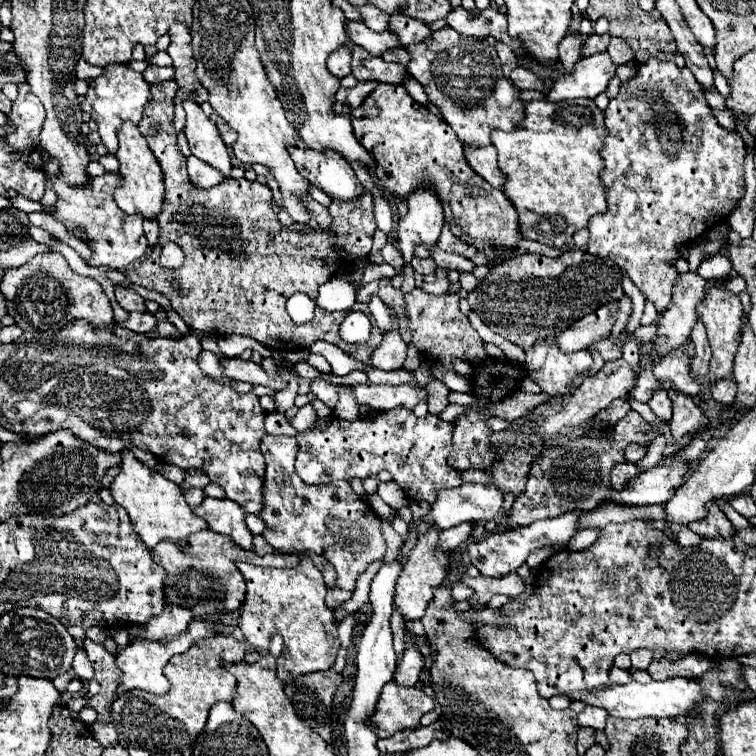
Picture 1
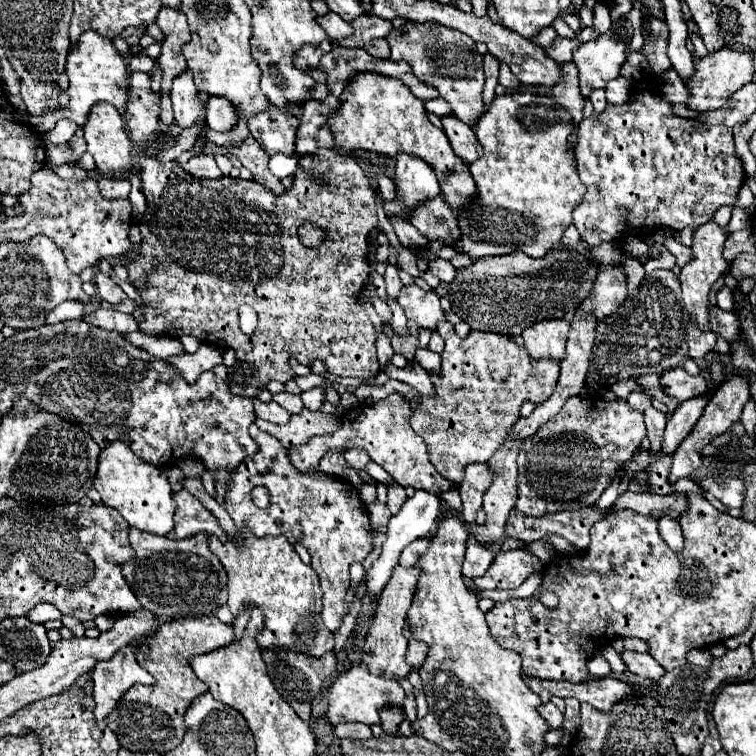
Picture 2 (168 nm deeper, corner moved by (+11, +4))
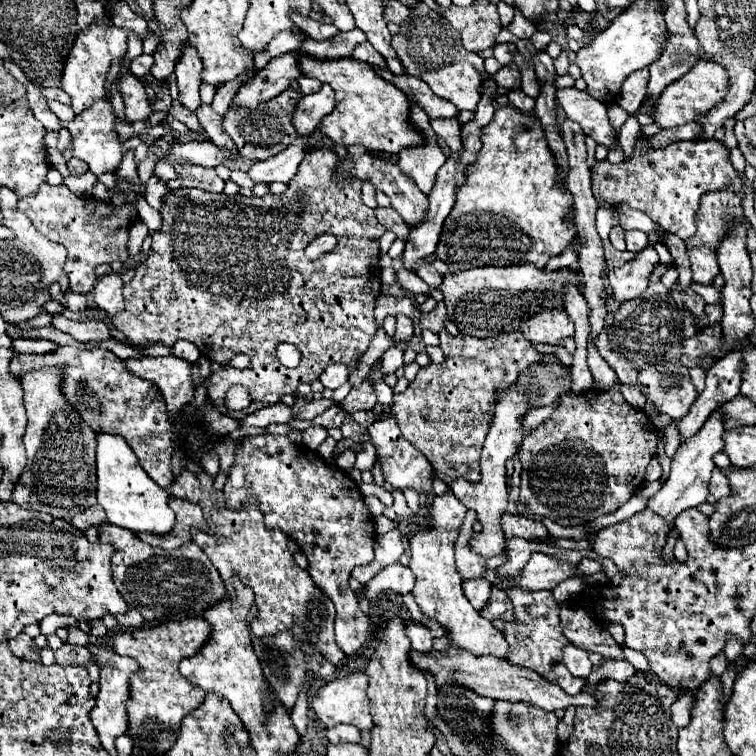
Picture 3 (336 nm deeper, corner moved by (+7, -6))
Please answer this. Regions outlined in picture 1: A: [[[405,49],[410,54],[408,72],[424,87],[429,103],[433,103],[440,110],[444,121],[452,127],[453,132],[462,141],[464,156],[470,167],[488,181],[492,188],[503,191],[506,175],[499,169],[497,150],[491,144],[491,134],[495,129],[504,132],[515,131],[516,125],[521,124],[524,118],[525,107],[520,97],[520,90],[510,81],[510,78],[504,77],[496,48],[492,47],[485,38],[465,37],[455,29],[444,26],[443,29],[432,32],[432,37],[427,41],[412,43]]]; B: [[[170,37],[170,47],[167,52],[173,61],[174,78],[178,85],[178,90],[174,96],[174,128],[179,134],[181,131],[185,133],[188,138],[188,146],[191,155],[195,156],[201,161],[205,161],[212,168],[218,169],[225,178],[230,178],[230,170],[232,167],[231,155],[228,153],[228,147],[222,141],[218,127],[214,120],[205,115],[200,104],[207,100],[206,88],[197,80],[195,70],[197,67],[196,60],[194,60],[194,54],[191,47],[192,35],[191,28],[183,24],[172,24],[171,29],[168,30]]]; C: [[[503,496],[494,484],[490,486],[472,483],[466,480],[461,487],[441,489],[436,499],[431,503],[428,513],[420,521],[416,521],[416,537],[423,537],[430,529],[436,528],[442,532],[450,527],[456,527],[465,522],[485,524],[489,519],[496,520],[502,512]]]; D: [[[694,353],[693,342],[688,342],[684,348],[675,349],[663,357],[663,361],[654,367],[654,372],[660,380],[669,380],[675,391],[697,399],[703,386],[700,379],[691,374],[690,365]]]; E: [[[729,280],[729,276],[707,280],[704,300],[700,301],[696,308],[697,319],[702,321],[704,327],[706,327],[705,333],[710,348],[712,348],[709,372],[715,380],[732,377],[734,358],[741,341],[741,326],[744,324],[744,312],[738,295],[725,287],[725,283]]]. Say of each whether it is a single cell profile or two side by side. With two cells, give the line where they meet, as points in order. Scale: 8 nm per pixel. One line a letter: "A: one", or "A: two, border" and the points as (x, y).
A: two, border (463, 144), (471, 144), (474, 147), (491, 144)
B: two, border (199, 104), (191, 99), (186, 99), (182, 103), (185, 117), (183, 130)
C: one
D: one
E: one

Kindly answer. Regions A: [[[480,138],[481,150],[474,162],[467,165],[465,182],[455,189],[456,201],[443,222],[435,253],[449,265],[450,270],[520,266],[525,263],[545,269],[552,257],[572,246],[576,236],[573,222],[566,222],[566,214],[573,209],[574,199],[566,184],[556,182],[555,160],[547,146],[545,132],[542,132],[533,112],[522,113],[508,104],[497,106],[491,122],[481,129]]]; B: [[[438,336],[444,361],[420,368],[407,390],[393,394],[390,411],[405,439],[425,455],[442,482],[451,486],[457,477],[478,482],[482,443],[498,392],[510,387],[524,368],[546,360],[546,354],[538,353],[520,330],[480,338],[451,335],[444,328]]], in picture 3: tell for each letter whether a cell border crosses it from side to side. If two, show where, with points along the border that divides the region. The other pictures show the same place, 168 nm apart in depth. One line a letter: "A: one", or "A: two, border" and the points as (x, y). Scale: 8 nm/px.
A: one
B: one

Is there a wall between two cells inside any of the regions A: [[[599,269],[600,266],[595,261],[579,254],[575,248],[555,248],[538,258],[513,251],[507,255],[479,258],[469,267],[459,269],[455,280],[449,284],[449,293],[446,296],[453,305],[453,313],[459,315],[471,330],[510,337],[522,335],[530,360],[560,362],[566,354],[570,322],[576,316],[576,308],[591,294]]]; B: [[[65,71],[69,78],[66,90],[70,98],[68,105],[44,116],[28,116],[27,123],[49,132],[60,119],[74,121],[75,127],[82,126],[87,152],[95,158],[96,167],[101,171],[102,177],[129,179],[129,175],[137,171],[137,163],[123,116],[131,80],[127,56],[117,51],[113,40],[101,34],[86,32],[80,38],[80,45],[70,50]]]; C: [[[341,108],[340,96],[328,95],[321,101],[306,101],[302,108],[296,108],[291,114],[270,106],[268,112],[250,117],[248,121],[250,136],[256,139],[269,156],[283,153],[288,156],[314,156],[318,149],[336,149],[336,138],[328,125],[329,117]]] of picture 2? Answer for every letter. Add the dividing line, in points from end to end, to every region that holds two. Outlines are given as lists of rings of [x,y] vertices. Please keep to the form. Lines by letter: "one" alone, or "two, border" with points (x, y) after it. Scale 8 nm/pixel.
A: two, border (569, 322), (561, 318), (540, 320), (528, 326), (521, 334)
B: two, border (122, 111), (109, 103), (98, 103), (88, 113), (87, 120), (83, 126)
C: two, border (302, 108), (295, 134), (295, 152), (299, 156)

